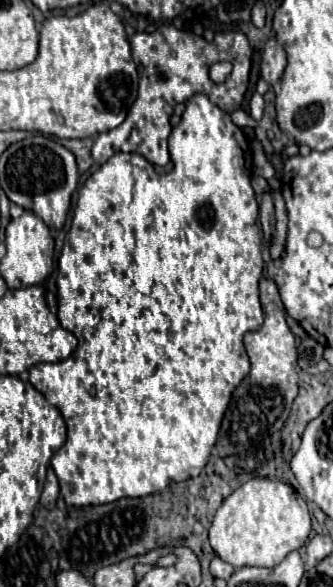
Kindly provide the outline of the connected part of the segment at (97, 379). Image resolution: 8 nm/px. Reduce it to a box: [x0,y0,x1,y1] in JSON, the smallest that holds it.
[30,95,264,507]

